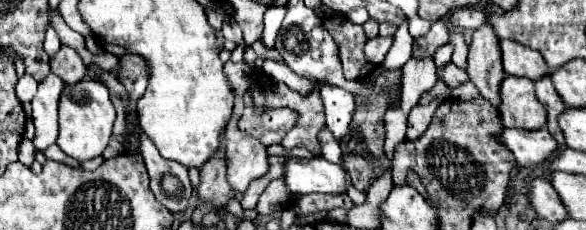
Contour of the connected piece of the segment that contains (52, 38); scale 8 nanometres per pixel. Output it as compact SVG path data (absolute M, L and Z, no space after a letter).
M48 24L48 28L46 28L46 40L44 40L44 48L46 48L46 52L52 56L54 52L58 52L58 48L60 48L60 38L58 38L58 34L56 34L56 30L52 28L52 24Z

